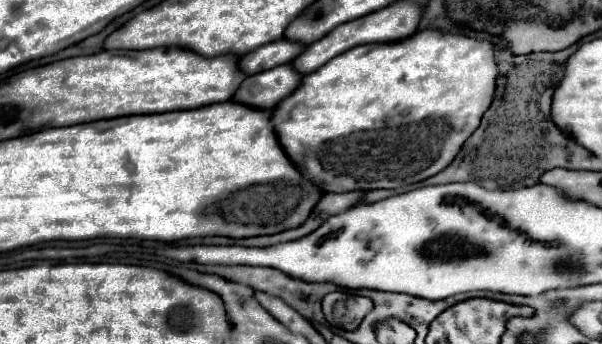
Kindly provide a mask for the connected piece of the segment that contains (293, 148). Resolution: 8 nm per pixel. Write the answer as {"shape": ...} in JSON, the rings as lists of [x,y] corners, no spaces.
{"shape":[[[421,29],[407,39],[359,45],[359,47],[349,49],[343,55],[331,59],[321,69],[309,73],[307,79],[303,79],[303,83],[299,85],[299,91],[295,91],[295,95],[291,95],[291,99],[285,99],[285,103],[275,107],[273,123],[275,123],[275,131],[279,135],[279,141],[283,143],[283,149],[287,151],[289,159],[297,163],[297,169],[303,175],[307,175],[315,185],[323,187],[327,193],[395,189],[395,187],[413,185],[431,175],[437,175],[439,171],[443,171],[443,167],[447,167],[455,159],[461,145],[473,135],[473,131],[481,123],[481,117],[485,115],[487,107],[491,105],[491,99],[495,95],[497,75],[499,75],[499,65],[497,65],[493,43],[481,41],[481,39],[469,39],[467,35],[459,35],[459,33],[451,33],[451,31],[443,31],[443,29]]]}

